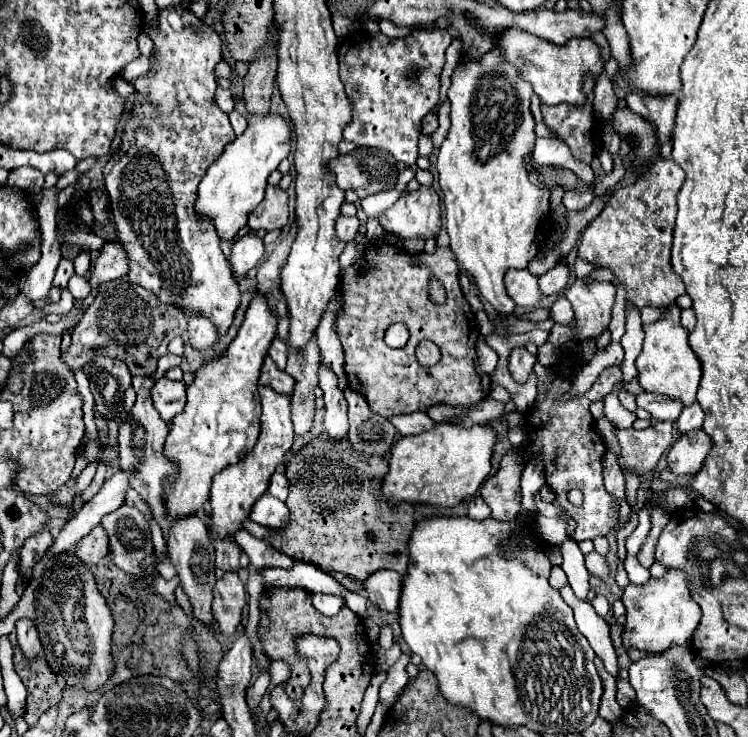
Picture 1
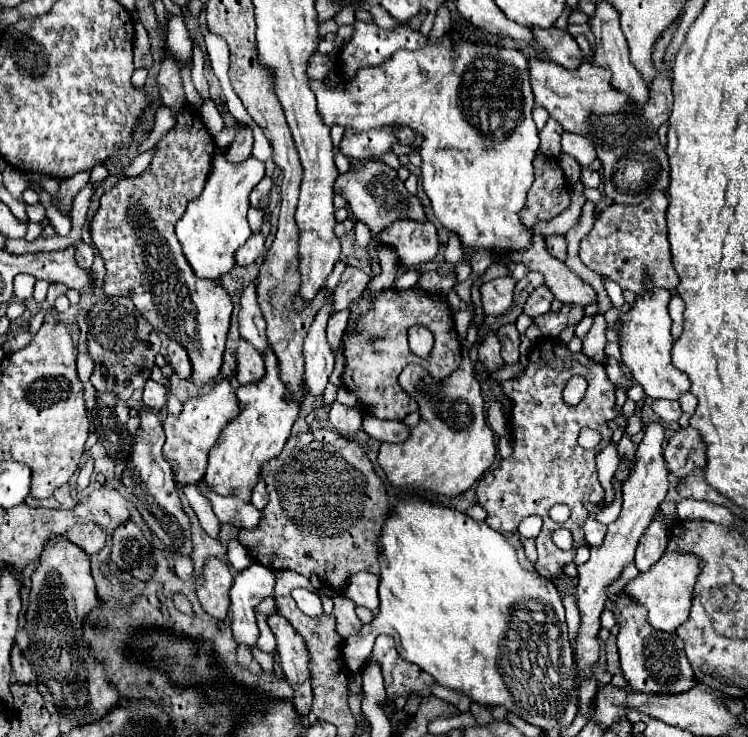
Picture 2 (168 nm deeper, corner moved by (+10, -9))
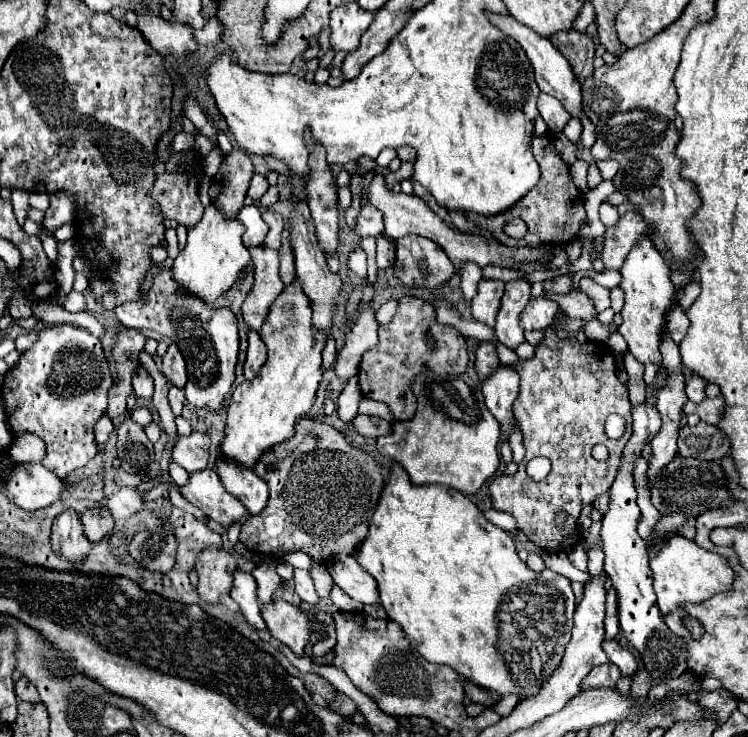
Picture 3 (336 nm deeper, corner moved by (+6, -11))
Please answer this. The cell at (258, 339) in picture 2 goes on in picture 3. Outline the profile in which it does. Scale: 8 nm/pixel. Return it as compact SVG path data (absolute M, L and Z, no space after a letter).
M266 245L250 247L250 257L254 261L256 273L254 273L252 291L242 305L242 313L250 329L260 331L262 321L266 321L272 303L284 289L284 283L278 277L278 253L276 251L272 251Z

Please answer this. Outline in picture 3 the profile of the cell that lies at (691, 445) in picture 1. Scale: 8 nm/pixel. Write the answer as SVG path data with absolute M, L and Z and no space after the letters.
M700 421L694 427L684 425L680 429L678 453L684 457L716 461L728 455L728 451L730 451L730 441L726 439L726 435L722 435L718 427L706 421Z

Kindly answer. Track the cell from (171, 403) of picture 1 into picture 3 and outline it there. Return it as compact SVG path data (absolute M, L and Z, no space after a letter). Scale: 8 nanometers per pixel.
M140 365L132 377L132 389L134 389L134 395L136 397L144 397L144 399L150 399L152 393L154 393L154 385L152 385L152 377L150 373Z

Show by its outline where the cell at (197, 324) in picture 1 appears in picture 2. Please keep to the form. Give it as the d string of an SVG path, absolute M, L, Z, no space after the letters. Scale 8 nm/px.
M170 341L170 345L168 345L168 359L170 359L170 365L174 367L174 371L180 377L190 377L192 375L190 357L188 357L186 349L182 349L182 345L178 341Z

